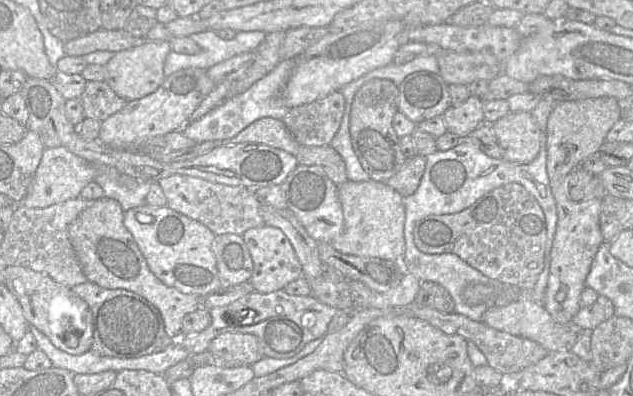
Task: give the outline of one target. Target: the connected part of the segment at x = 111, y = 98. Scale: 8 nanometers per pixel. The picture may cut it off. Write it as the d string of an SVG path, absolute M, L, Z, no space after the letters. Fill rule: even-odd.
M87 81L79 99L85 118L100 122L120 111L127 103L106 81Z

